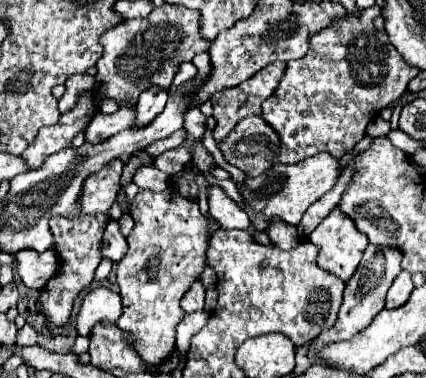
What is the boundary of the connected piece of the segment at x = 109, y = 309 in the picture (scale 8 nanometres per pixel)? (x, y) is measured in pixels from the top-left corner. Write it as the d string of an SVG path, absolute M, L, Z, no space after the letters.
M96 287L84 297L78 315L78 333L90 335L94 325L98 323L114 323L122 315L122 301L120 295L106 287Z

